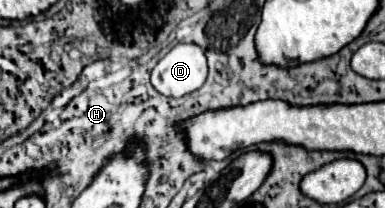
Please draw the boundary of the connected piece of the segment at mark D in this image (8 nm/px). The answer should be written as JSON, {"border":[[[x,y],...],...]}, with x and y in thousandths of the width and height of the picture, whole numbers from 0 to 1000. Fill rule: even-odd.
{"border":[[[457,212],[395,337],[395,413],[447,471],[473,471],[535,394],[535,269],[514,212]]]}

